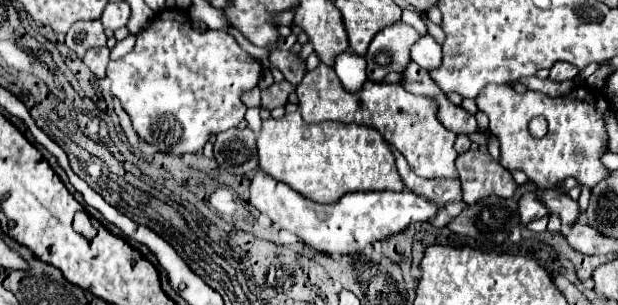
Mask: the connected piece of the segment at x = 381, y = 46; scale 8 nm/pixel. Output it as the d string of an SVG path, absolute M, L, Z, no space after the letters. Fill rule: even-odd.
M395 23L381 29L365 53L367 77L371 81L383 81L383 77L391 71L405 71L411 61L409 47L417 39L419 33L405 23Z

